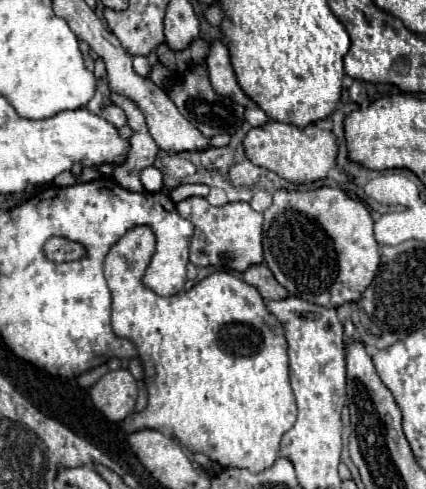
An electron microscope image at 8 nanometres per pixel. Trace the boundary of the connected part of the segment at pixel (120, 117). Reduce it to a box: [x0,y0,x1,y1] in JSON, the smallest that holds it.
[100,104,128,128]

